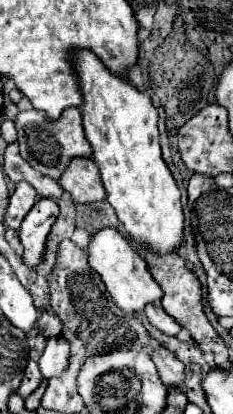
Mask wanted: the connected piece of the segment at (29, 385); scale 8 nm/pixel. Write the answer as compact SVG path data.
M30 361L30 365L26 367L26 375L18 387L18 395L20 397L28 397L32 391L36 391L40 387L40 383L44 381L44 375L40 373L40 367L36 361Z

